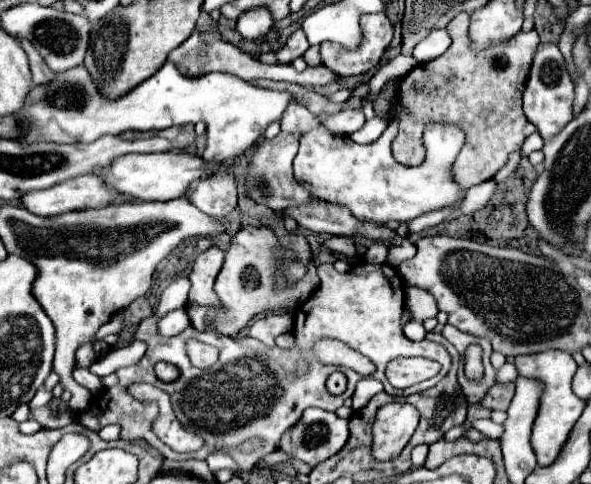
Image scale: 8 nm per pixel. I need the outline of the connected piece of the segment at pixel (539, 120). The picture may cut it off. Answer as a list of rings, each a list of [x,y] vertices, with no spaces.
[[[540,43],[524,91],[524,113],[536,125],[544,141],[558,135],[560,129],[572,119],[572,103],[574,103],[574,85],[566,69],[564,55],[560,53],[556,43]]]

